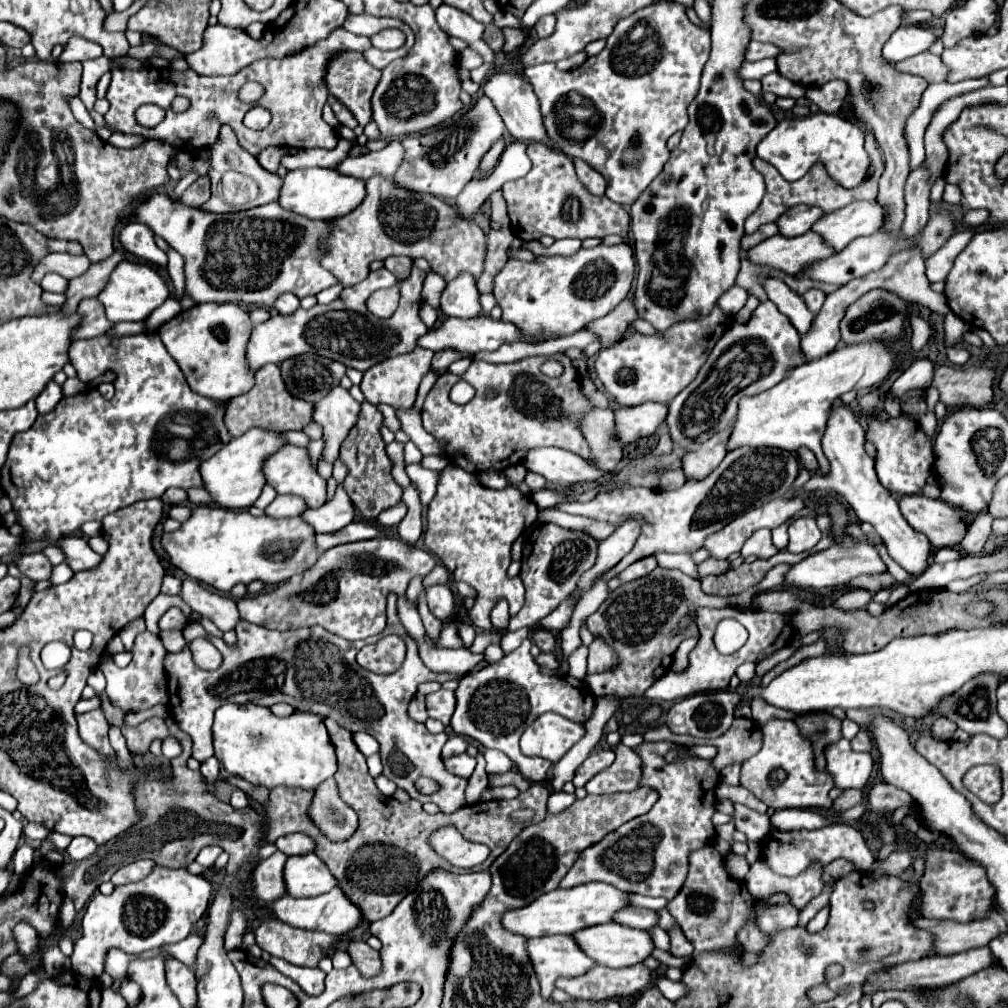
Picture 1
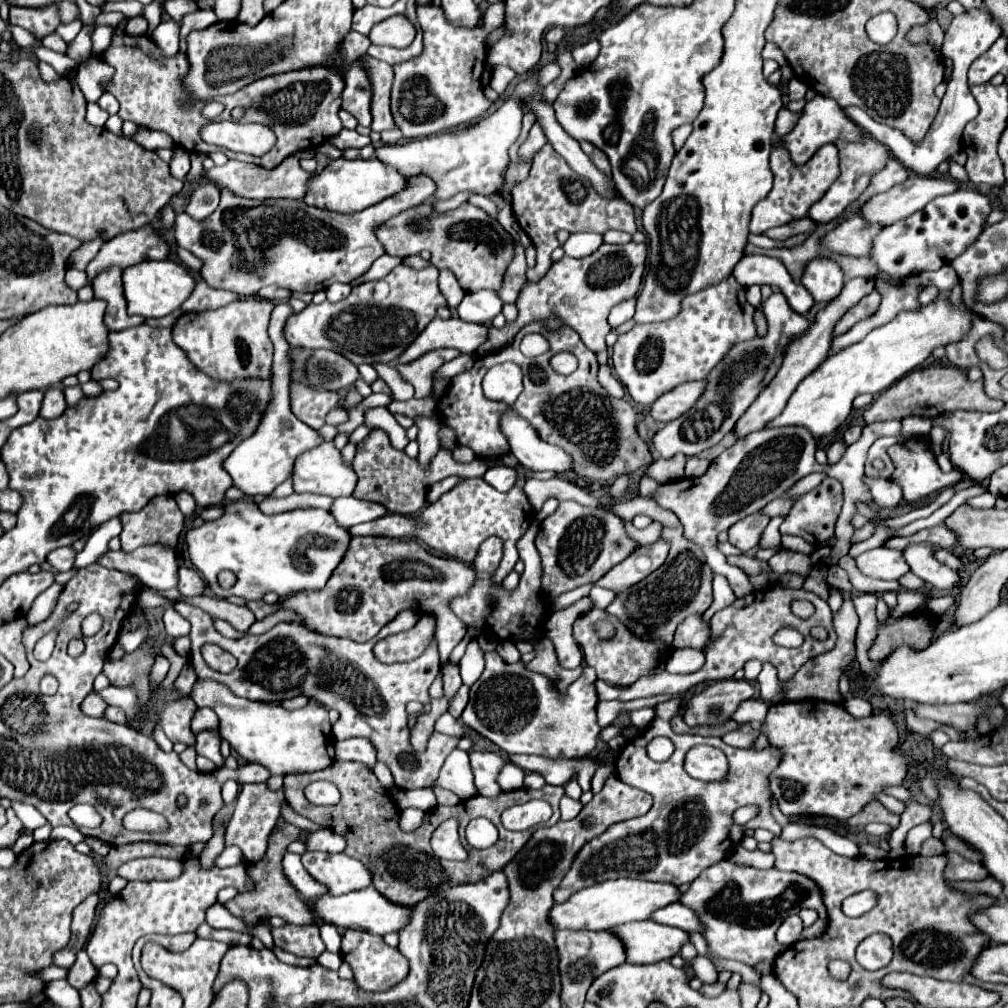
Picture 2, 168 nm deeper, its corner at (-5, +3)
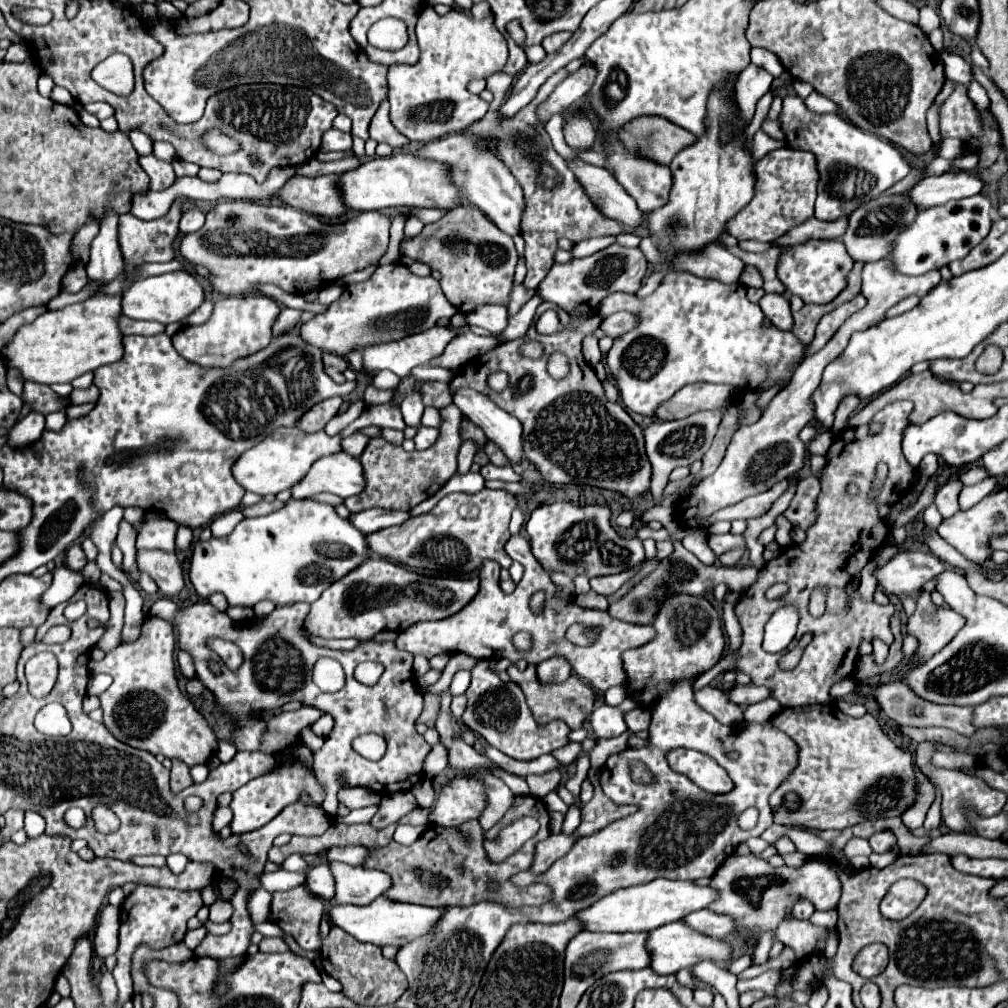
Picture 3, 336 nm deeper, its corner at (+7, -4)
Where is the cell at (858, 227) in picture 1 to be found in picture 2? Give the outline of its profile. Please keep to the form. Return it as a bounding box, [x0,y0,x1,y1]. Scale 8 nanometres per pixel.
[862,173,962,225]

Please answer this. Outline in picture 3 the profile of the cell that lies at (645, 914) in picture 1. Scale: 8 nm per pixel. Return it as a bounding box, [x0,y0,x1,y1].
[682,910,734,938]

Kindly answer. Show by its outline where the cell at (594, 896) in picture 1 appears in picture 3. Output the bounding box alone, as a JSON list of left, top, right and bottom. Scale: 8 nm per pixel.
[574,880,716,932]

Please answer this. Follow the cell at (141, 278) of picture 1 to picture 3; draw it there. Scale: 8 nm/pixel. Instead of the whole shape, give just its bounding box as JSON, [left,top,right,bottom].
[122,270,204,324]

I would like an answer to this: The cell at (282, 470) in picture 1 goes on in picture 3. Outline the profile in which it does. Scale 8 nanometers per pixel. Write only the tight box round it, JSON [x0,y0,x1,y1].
[292,452,364,498]

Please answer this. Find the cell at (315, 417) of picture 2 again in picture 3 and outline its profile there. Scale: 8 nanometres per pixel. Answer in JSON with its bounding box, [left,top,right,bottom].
[296,398,342,432]

